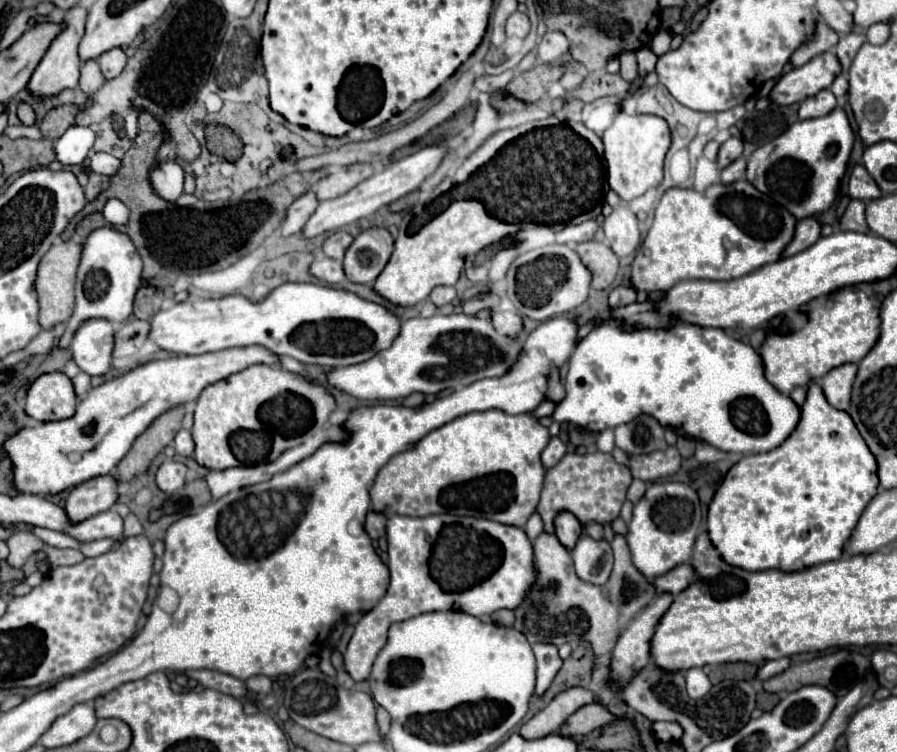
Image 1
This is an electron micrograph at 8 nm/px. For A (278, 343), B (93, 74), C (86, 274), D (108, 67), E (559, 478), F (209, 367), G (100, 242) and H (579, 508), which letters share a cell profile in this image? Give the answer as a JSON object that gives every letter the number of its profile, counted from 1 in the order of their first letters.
{"A":1,"B":2,"C":3,"D":4,"E":5,"F":6,"G":3,"H":5}

